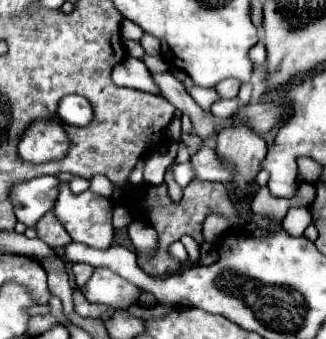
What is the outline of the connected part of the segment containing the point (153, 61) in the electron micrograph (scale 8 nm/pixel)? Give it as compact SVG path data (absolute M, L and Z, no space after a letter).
M144 54L142 61L151 73L165 72L170 69L170 65L164 61L162 55L150 56Z

